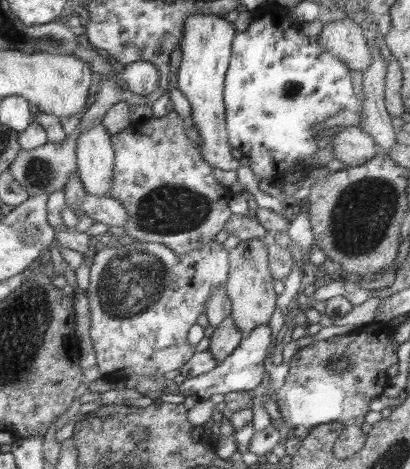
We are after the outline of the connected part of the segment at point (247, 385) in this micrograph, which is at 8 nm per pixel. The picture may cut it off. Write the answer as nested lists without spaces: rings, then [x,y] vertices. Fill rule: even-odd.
[[[269,324],[261,325],[247,334],[244,334],[243,340],[233,352],[217,365],[217,368],[208,373],[187,377],[177,388],[175,394],[183,396],[193,395],[197,401],[210,400],[213,394],[253,392],[261,384],[264,370],[263,362],[267,354],[268,346],[272,342],[272,329]]]

